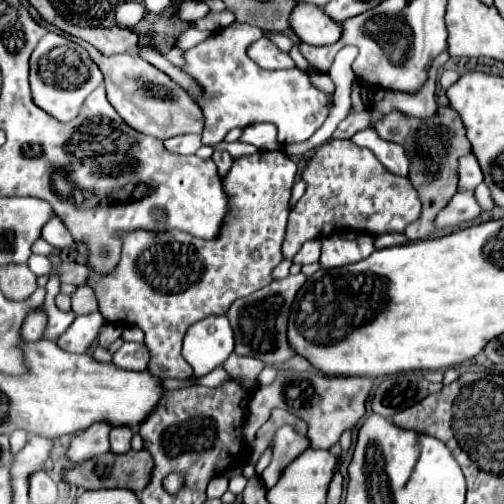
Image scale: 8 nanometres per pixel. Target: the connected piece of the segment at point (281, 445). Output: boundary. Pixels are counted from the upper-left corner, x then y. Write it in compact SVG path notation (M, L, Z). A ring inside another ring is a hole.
M284 425L276 431L272 443L274 443L272 445L272 461L262 473L266 489L276 485L280 471L310 445L310 439L308 439L308 435L300 435L292 425Z

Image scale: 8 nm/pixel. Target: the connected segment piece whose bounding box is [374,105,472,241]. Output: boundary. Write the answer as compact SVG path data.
M440 107L438 115L432 119L414 119L414 117L406 117L404 113L388 113L382 119L378 119L374 123L374 129L378 131L378 135L386 141L394 141L394 143L402 143L406 147L406 151L410 153L410 181L416 187L420 201L422 201L422 215L416 223L406 227L406 235L410 241L420 241L420 239L428 239L436 233L436 225L434 219L436 215L448 205L448 201L454 197L456 193L456 185L458 185L458 175L456 175L456 159L460 155L466 155L472 151L466 135L464 135L464 125L460 123L460 117L448 107Z

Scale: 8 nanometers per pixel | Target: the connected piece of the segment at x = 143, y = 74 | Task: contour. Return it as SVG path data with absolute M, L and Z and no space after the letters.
M80 41L80 45L86 47L90 59L96 61L100 71L104 73L104 85L106 85L106 95L110 105L122 115L122 119L132 129L158 139L170 139L184 133L202 133L204 119L200 119L200 109L196 107L196 103L192 103L190 95L184 91L188 87L188 75L184 75L154 47L138 45L136 51L140 57L128 55L128 53L122 53L116 57L104 57L90 43Z

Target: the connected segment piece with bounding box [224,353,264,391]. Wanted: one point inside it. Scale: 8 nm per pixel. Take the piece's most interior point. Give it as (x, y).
(245, 369)

